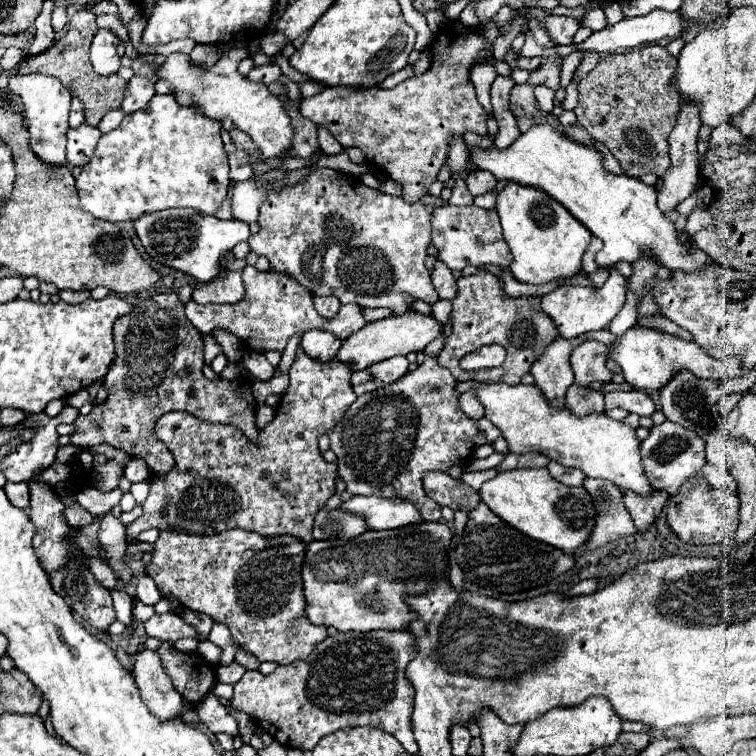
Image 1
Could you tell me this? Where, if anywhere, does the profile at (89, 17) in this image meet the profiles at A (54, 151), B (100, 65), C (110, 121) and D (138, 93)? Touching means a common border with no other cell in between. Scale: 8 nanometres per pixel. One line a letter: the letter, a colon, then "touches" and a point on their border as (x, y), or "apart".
A: touches (49, 75)
B: touches (91, 62)
C: touches (105, 114)
D: touches (123, 94)

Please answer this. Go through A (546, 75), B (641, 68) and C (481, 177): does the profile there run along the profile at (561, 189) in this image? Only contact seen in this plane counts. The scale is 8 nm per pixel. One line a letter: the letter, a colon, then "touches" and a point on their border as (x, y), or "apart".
A: apart
B: touches (630, 175)
C: touches (489, 171)

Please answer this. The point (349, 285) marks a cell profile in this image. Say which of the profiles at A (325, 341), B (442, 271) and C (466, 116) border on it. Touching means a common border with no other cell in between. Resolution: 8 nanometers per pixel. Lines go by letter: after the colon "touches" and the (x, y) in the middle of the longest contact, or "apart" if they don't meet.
A: apart
B: touches (433, 286)
C: touches (408, 201)

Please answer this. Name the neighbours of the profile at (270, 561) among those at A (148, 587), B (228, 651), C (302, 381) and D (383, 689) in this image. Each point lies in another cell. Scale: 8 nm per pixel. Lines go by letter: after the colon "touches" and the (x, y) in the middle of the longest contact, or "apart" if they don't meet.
A: touches (155, 584)
B: touches (229, 631)
C: touches (236, 528)
D: touches (304, 657)

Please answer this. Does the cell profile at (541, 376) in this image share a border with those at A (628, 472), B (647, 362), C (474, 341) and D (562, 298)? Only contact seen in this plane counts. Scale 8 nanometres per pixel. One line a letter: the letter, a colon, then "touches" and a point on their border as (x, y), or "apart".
A: touches (546, 398)
B: touches (611, 340)
C: touches (541, 354)
D: touches (581, 334)

